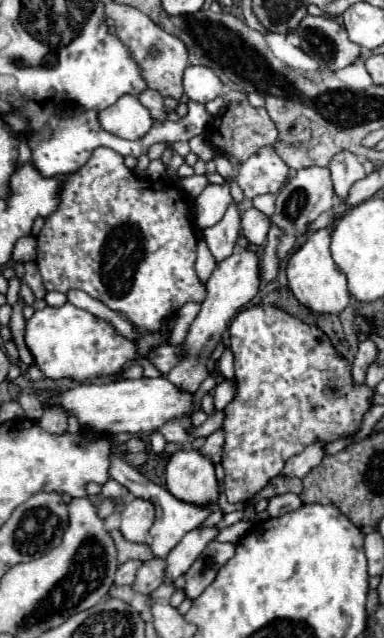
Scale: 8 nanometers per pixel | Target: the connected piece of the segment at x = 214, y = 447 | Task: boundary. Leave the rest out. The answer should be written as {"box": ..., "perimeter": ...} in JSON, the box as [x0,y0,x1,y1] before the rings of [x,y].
{"box":[199,429,223,465],"perimeter":[[[219,429],[205,439],[205,445],[199,449],[199,453],[203,453],[207,459],[211,459],[217,465],[221,459],[221,449],[223,449],[223,431]]]}

